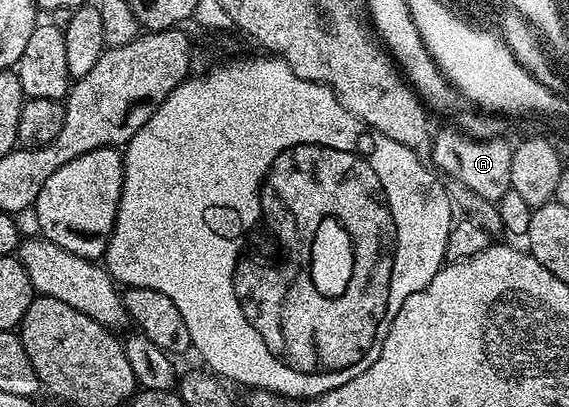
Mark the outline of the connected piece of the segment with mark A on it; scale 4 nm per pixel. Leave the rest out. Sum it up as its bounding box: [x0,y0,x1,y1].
[431,127,513,202]

